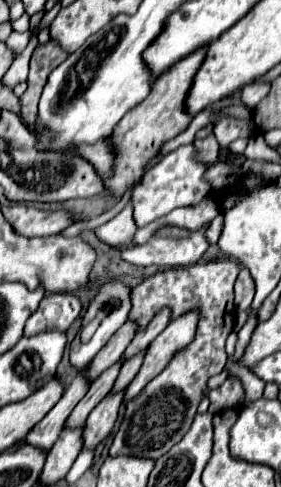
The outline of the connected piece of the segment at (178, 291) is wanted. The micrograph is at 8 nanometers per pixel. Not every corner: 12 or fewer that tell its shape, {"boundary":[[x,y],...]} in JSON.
{"boundary":[[216,259],[133,288],[139,328],[195,308],[193,344],[127,402],[109,456],[157,460],[227,364],[240,265]]}

